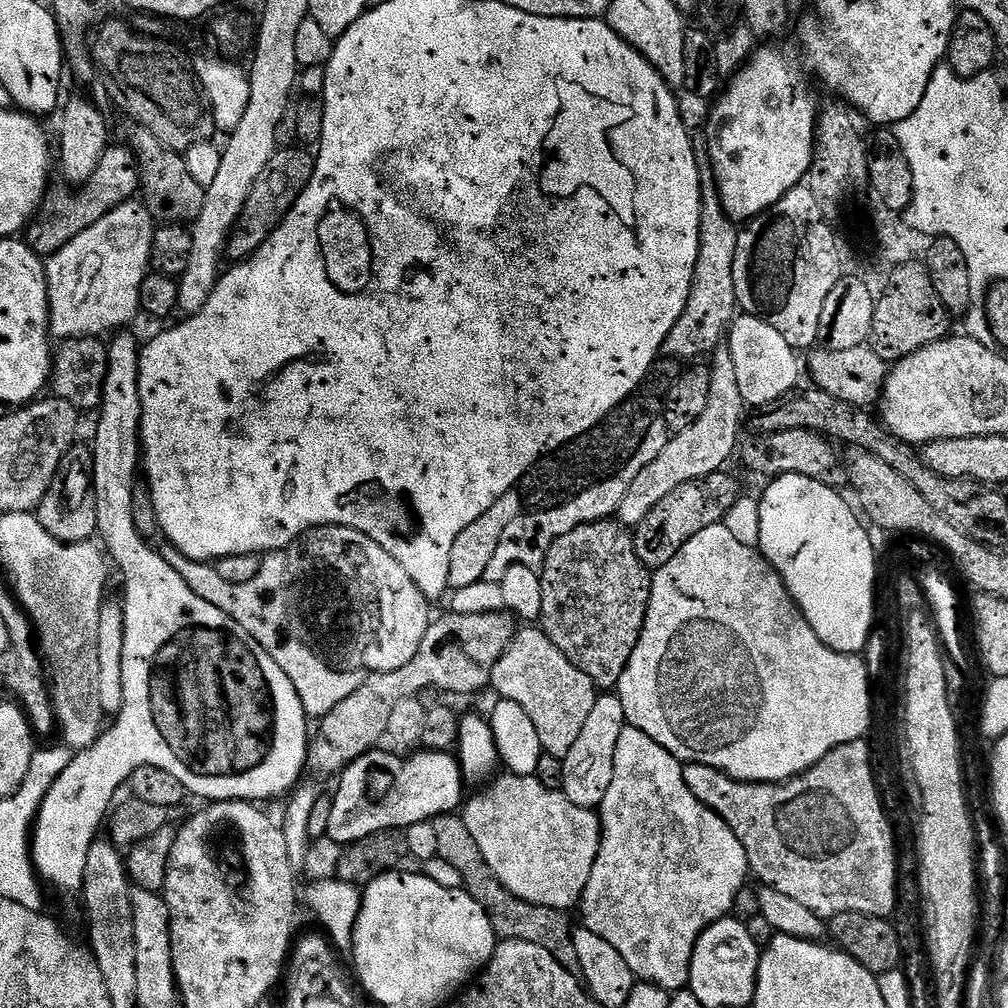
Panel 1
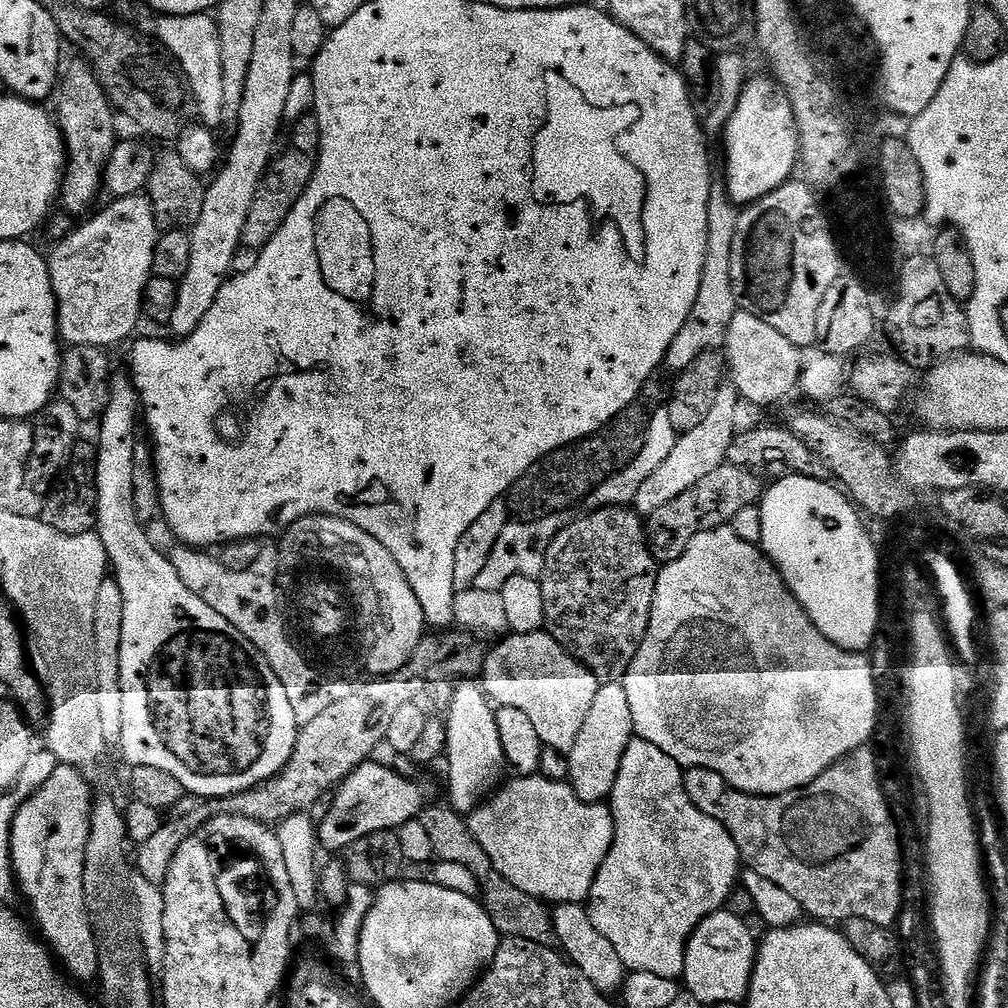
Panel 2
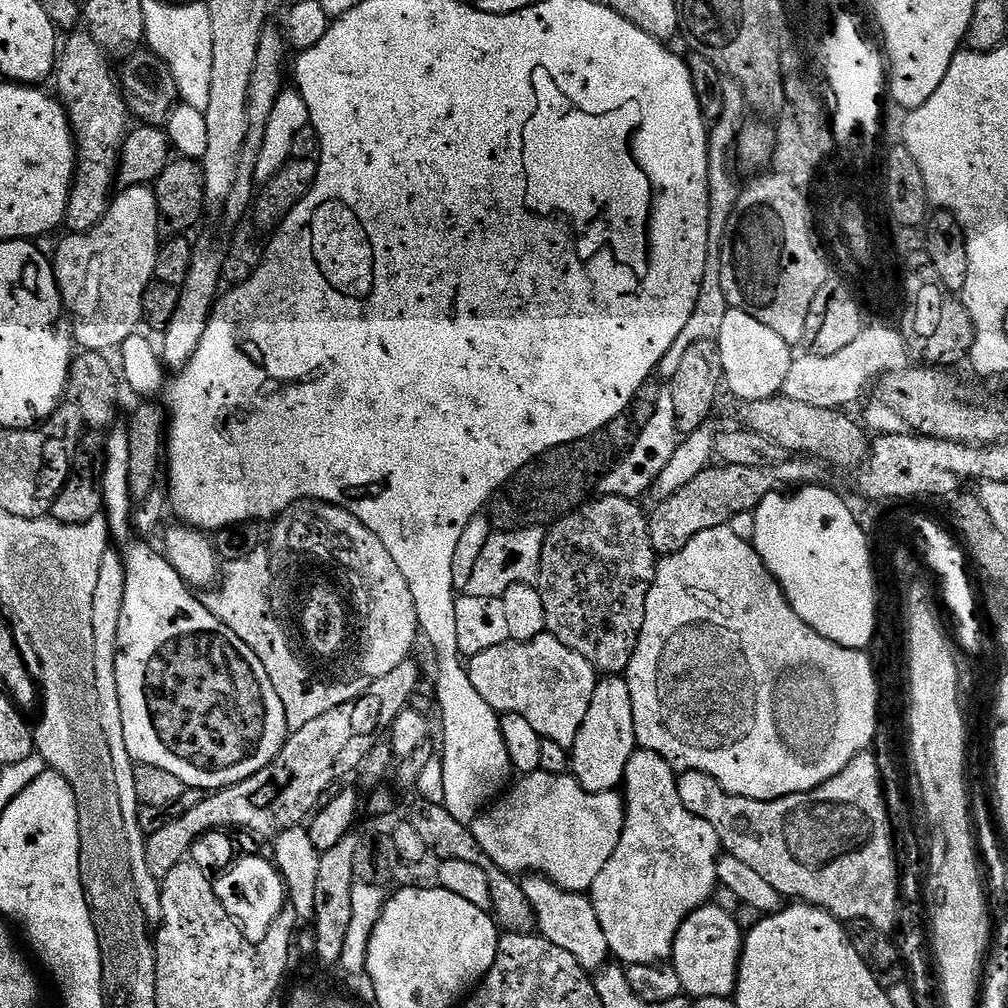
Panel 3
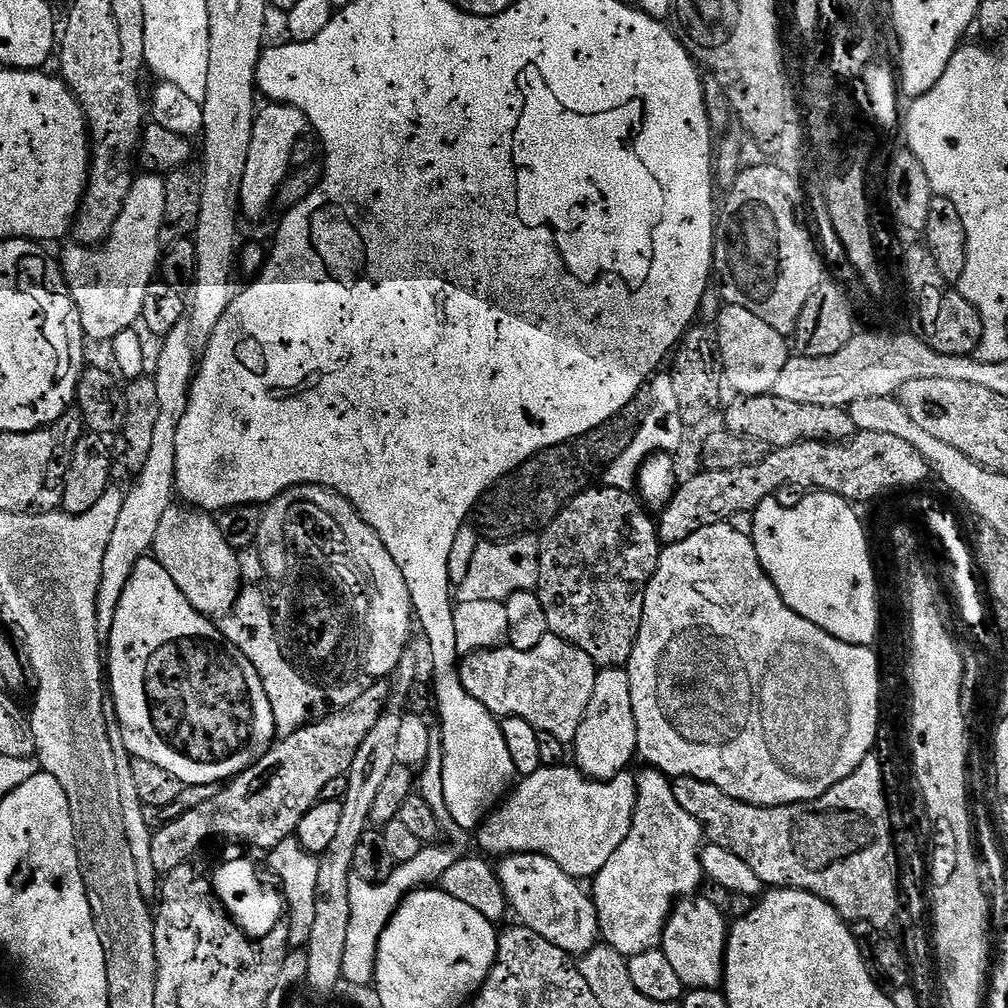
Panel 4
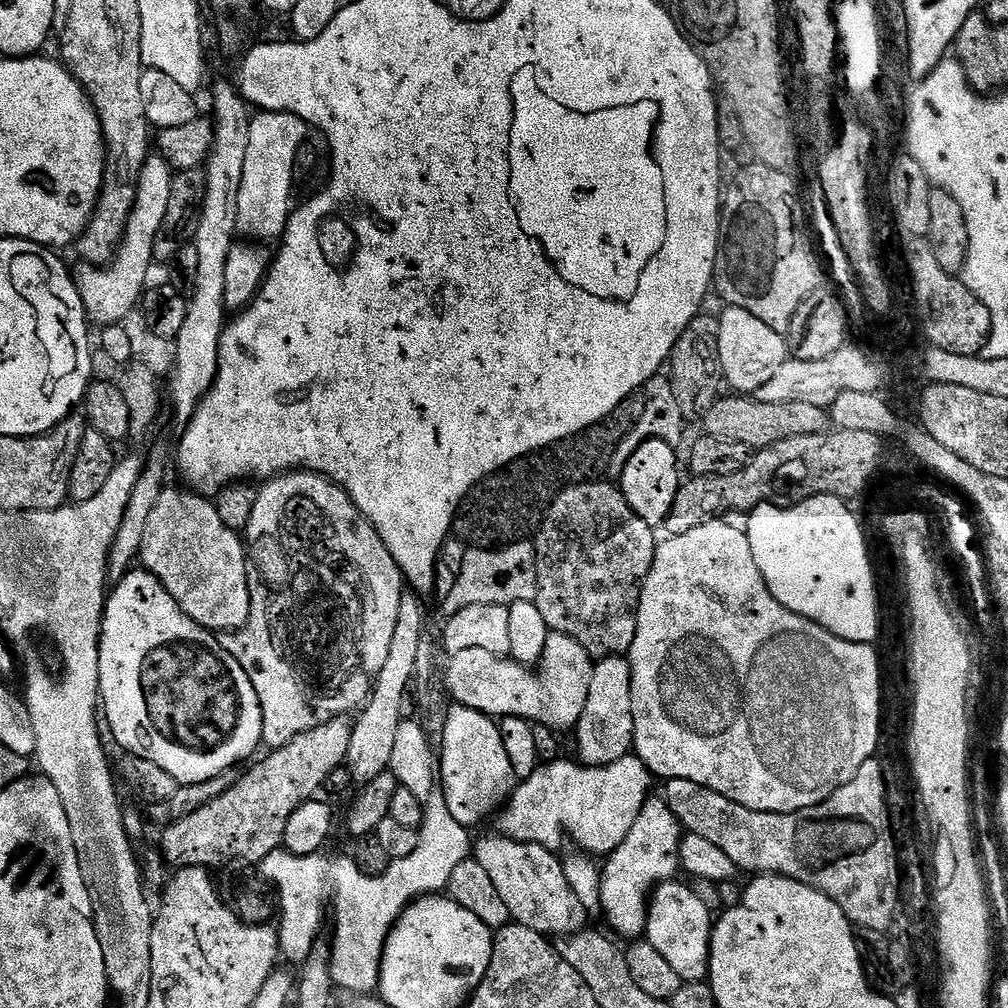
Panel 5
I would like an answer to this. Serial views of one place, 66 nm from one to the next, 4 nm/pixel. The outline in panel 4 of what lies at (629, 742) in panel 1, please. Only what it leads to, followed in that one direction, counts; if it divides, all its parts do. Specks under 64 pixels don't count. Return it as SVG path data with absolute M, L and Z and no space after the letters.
M644 770L636 776L636 809L630 826L630 834L614 850L610 862L594 877L596 885L590 888L590 895L596 902L596 913L600 915L600 931L603 943L618 950L625 958L642 954L648 948L661 943L668 916L678 898L687 898L697 891L700 880L705 879L704 868L700 865L700 850L706 837L697 822L674 798L672 780L662 772Z

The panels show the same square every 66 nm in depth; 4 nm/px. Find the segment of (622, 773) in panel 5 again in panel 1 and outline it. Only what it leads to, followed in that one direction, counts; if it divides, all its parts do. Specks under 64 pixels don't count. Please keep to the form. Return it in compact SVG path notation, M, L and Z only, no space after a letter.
M504 774L501 780L495 780L487 785L489 788L485 792L478 793L472 801L469 799L462 808L466 830L470 830L474 842L478 842L486 866L494 870L498 882L502 882L506 890L526 902L547 908L575 909L584 896L586 882L598 858L602 835L599 815L593 809L574 806L563 790L550 790L535 776Z

